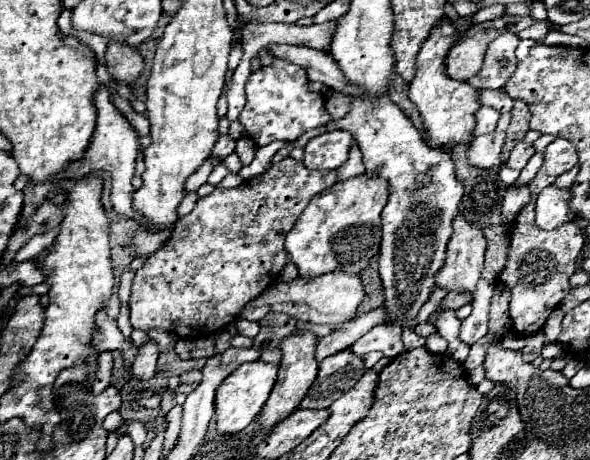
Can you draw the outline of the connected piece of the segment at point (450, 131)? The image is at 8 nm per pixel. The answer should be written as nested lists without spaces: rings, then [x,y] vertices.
[[[459,20],[455,24],[443,24],[441,28],[433,28],[417,54],[417,74],[409,84],[409,100],[417,106],[421,114],[429,146],[447,148],[451,144],[469,144],[469,140],[473,138],[473,130],[475,130],[473,112],[481,106],[479,100],[475,98],[477,90],[471,88],[467,82],[451,80],[443,66],[443,58],[447,56],[447,50],[455,42],[453,38],[455,32],[465,30],[469,26],[471,22]]]

